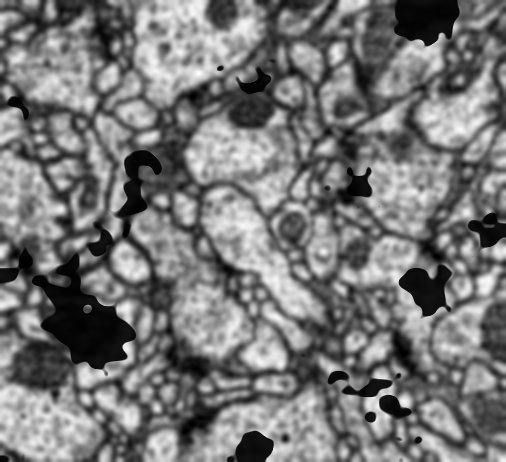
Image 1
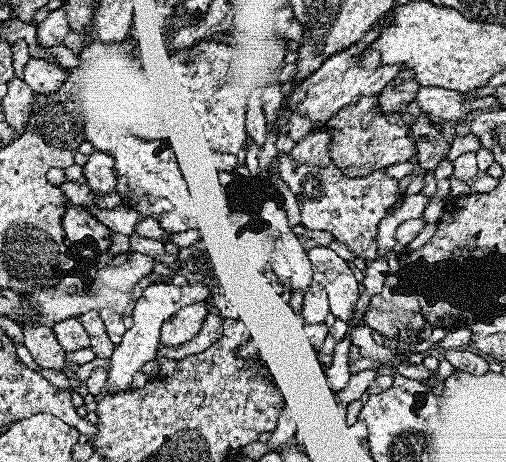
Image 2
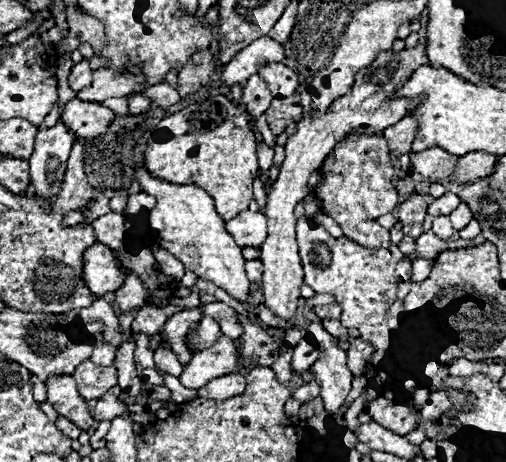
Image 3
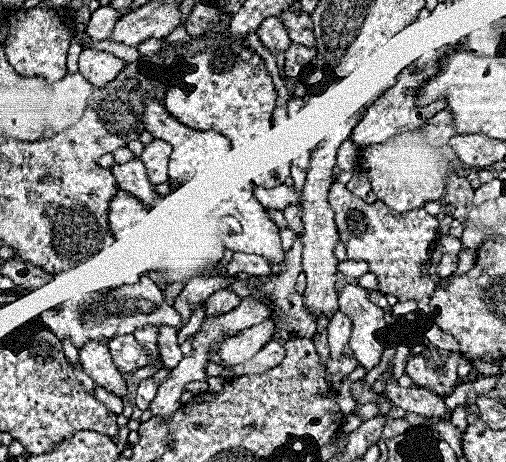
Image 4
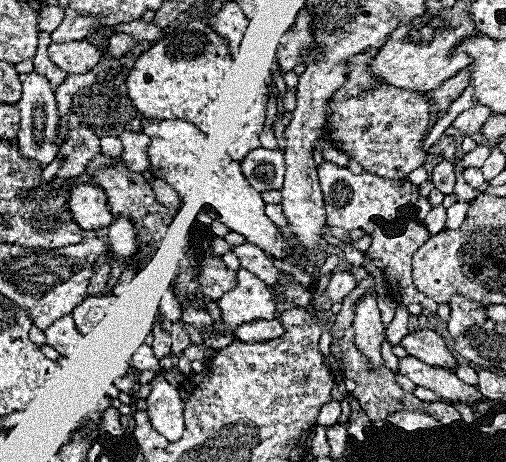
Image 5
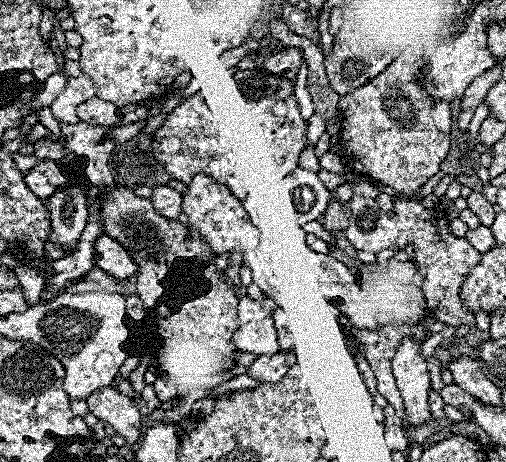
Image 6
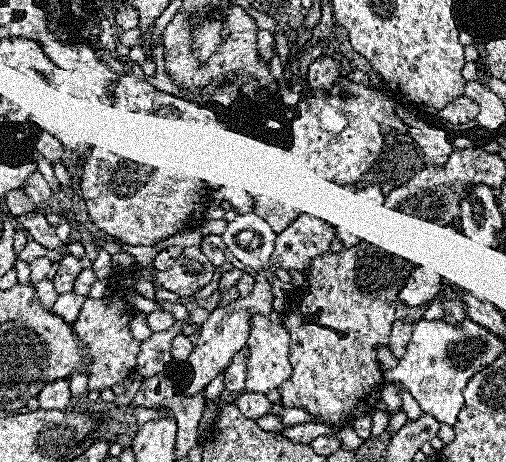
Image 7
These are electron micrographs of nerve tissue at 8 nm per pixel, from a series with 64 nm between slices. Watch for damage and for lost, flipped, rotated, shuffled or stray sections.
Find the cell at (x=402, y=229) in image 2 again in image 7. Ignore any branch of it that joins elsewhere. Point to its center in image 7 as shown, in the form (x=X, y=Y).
(x=67, y=305)

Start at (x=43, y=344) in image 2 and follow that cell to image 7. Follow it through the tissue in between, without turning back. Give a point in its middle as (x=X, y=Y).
(x=404, y=443)

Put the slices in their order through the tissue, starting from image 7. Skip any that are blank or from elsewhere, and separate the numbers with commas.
7, 6, 1, 5, 3, 4, 2

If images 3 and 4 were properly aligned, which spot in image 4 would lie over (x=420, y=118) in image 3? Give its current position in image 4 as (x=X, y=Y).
(x=464, y=106)

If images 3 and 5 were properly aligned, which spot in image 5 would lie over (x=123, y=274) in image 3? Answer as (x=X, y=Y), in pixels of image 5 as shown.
(x=122, y=212)

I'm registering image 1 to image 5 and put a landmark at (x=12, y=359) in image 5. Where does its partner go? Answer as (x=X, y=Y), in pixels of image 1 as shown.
(x=56, y=413)

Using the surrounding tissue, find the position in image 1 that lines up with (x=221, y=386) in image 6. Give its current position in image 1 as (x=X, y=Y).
(x=229, y=399)

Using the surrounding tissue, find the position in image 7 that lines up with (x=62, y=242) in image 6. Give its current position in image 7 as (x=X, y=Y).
(x=486, y=228)

